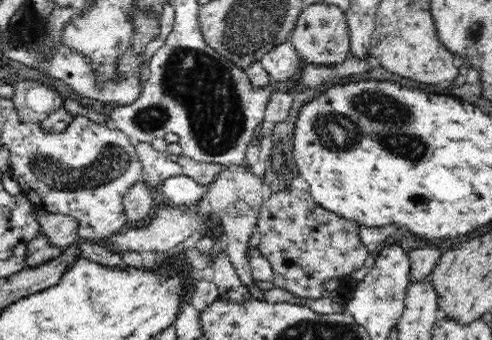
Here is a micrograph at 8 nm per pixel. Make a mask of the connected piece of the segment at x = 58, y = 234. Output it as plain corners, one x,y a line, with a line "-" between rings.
41,211
37,214
37,219
41,232
50,239
50,243
54,246
65,249
80,239
76,230
76,219
72,216

